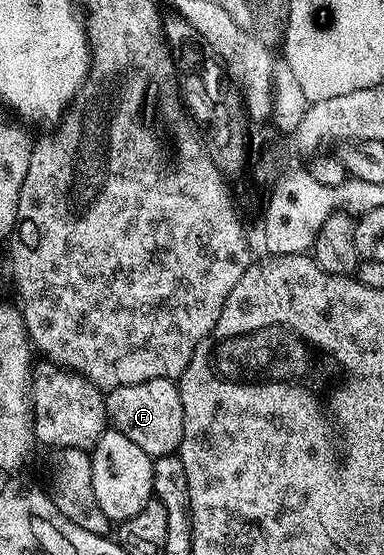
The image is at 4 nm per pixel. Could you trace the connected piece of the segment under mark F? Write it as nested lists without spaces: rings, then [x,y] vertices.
[[[153,379],[136,385],[124,385],[123,387],[117,387],[115,391],[105,392],[104,398],[109,426],[115,431],[124,433],[124,437],[128,437],[128,441],[140,445],[140,449],[144,449],[144,453],[148,453],[151,459],[159,459],[177,452],[178,446],[182,444],[182,438],[184,437],[184,405],[180,401],[178,384],[175,380]]]

